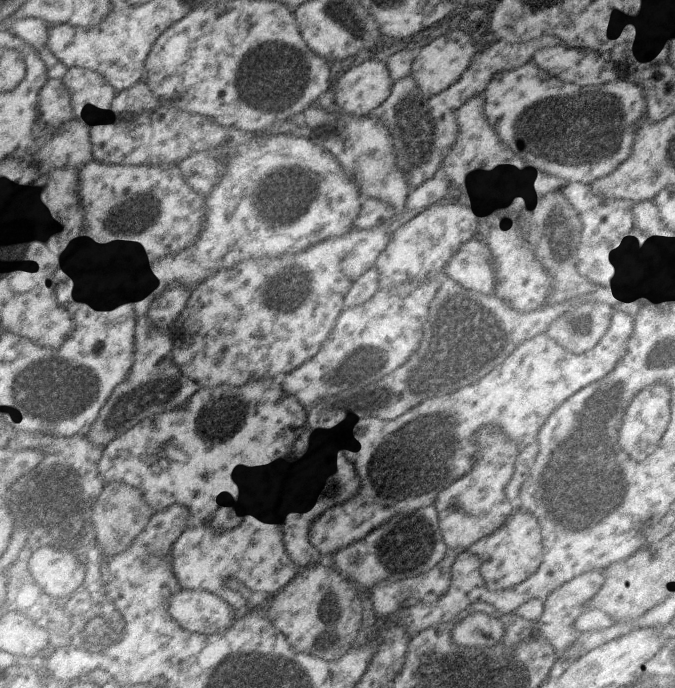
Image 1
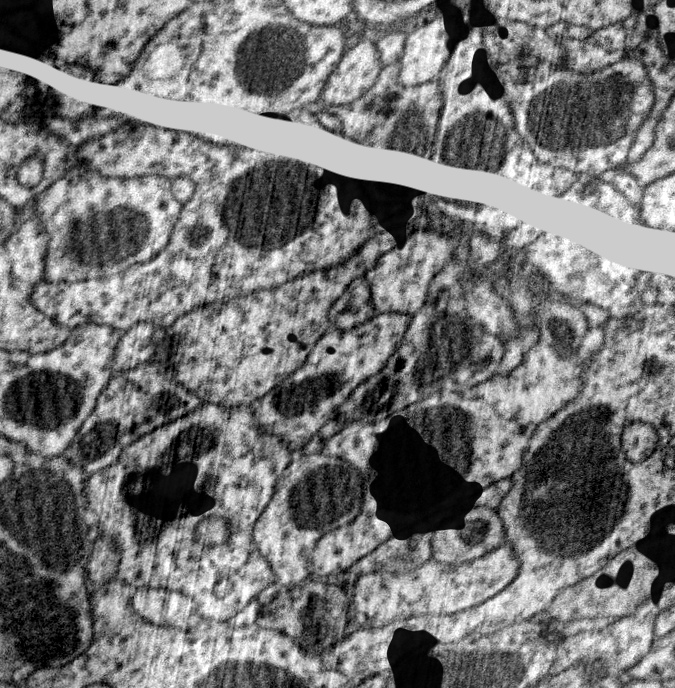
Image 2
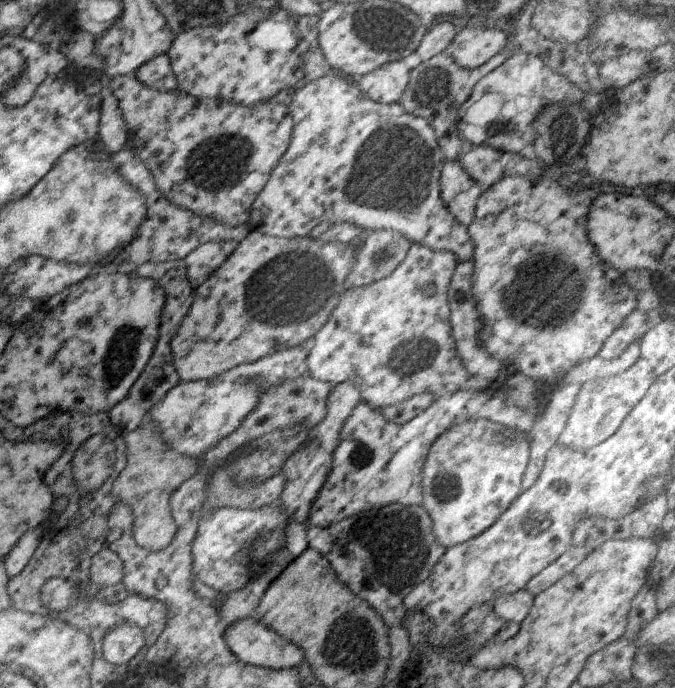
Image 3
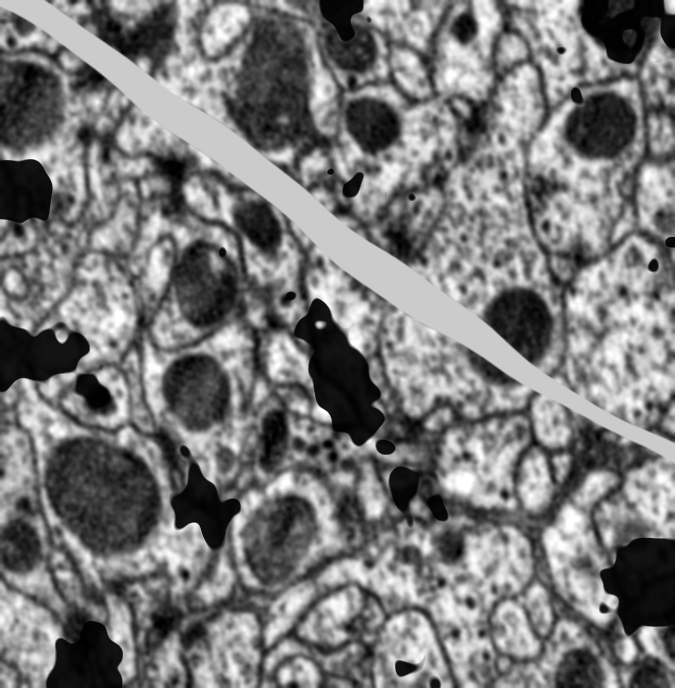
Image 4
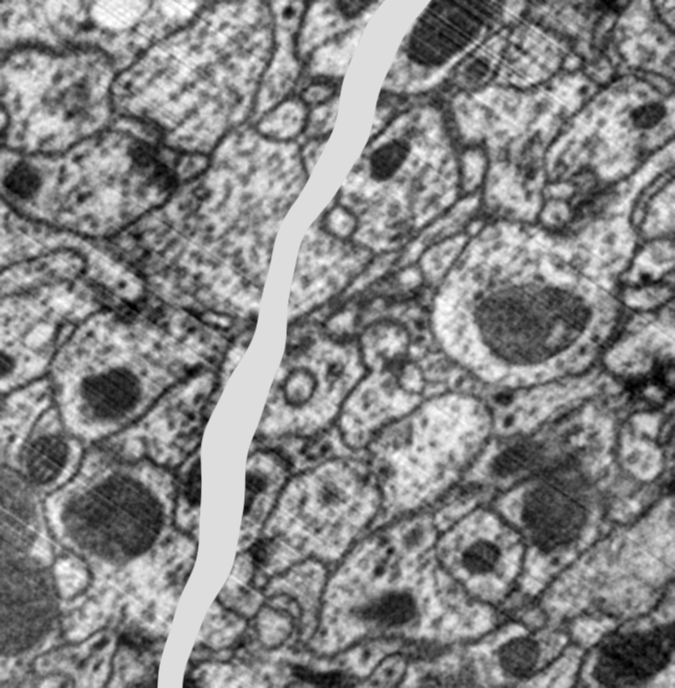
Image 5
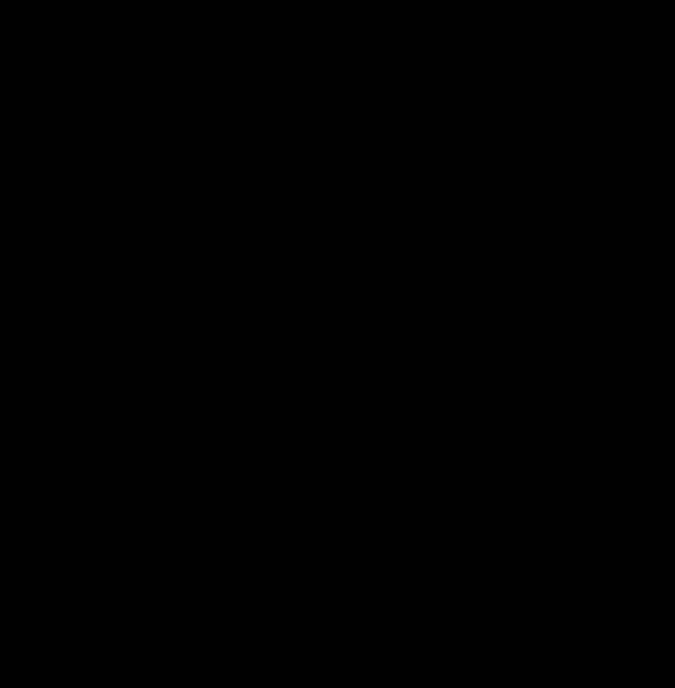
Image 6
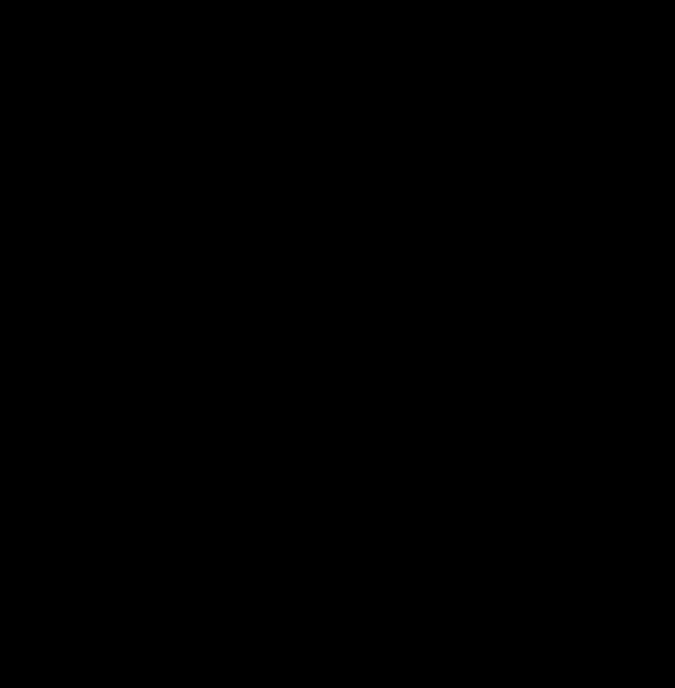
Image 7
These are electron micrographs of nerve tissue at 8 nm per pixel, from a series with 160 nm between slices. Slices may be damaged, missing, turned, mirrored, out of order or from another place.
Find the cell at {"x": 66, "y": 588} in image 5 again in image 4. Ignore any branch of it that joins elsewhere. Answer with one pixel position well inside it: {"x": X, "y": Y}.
{"x": 223, "y": 24}

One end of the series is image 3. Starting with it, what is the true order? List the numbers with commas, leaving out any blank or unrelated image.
3, 1, 2, 4, 5

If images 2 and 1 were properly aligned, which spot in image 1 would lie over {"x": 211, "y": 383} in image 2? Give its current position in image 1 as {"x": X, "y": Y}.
{"x": 213, "y": 375}

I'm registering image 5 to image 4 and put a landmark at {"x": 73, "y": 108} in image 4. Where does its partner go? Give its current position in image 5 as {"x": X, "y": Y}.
{"x": 226, "y": 683}

